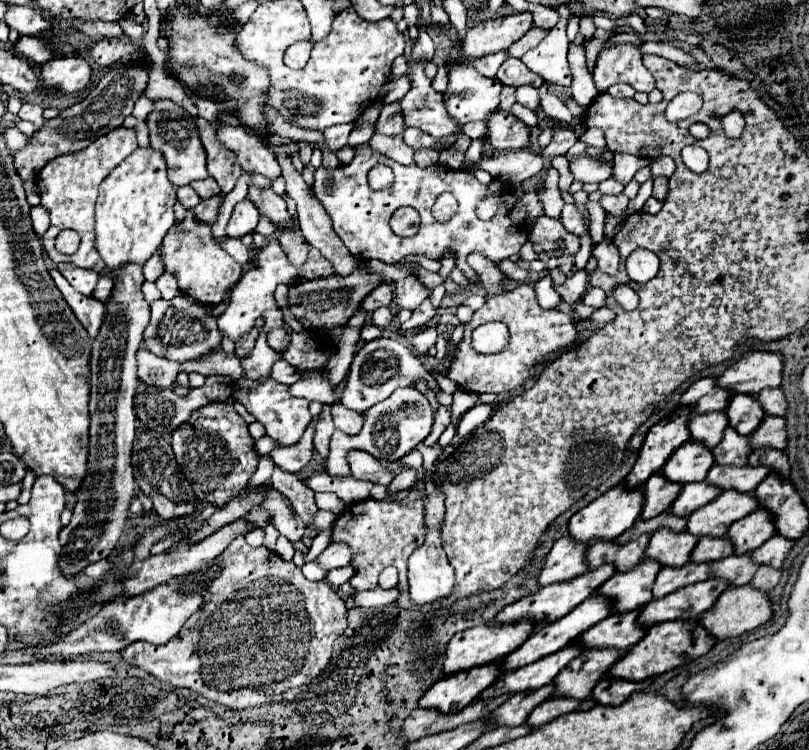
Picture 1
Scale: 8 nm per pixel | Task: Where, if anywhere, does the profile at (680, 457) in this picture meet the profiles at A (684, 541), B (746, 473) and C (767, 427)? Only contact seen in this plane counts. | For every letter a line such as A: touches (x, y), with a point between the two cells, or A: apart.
A: apart
B: touches (706, 473)
C: apart

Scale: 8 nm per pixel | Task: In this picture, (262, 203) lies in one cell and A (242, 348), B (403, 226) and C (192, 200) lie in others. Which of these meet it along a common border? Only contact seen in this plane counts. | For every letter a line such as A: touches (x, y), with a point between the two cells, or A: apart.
A: apart
B: apart
C: apart

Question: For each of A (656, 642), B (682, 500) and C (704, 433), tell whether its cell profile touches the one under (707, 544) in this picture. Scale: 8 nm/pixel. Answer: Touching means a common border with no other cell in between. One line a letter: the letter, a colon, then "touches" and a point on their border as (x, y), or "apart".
A: apart
B: apart
C: apart

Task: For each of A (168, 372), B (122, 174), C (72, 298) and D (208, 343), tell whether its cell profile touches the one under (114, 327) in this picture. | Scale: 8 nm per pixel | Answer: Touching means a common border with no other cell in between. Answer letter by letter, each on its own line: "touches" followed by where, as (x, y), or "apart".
A: touches (137, 365)
B: touches (134, 263)
C: touches (102, 322)
D: touches (147, 325)

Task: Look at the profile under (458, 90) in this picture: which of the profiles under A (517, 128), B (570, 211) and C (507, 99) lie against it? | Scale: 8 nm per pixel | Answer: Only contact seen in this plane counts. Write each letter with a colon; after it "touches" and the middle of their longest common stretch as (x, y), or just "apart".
A: touches (490, 112)
B: apart
C: touches (499, 98)

